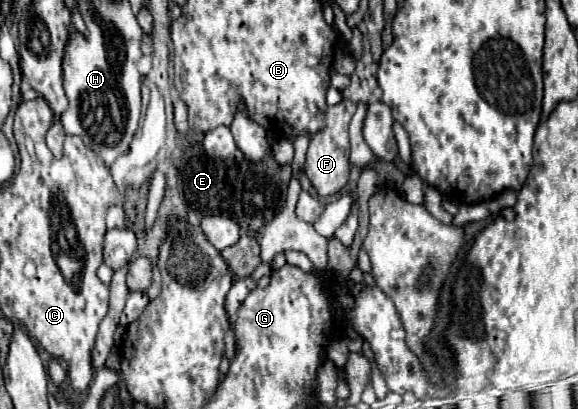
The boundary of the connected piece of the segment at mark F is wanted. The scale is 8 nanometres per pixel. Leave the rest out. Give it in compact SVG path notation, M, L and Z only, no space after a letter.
M346 98L342 102L338 102L336 106L330 106L326 110L326 128L316 132L310 140L304 170L320 196L332 196L332 194L340 192L348 182L348 176L350 176L348 124L350 124L350 118L354 112L356 112L356 104L352 100L346 100Z

